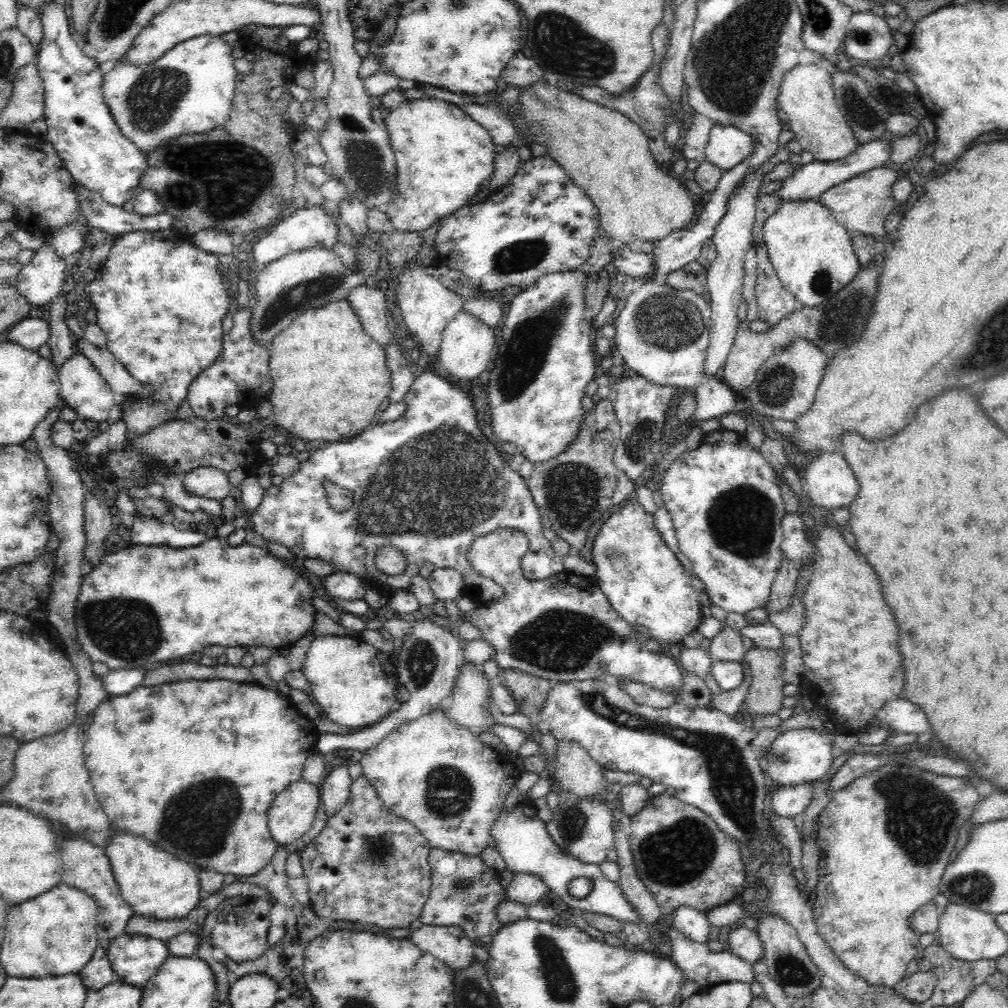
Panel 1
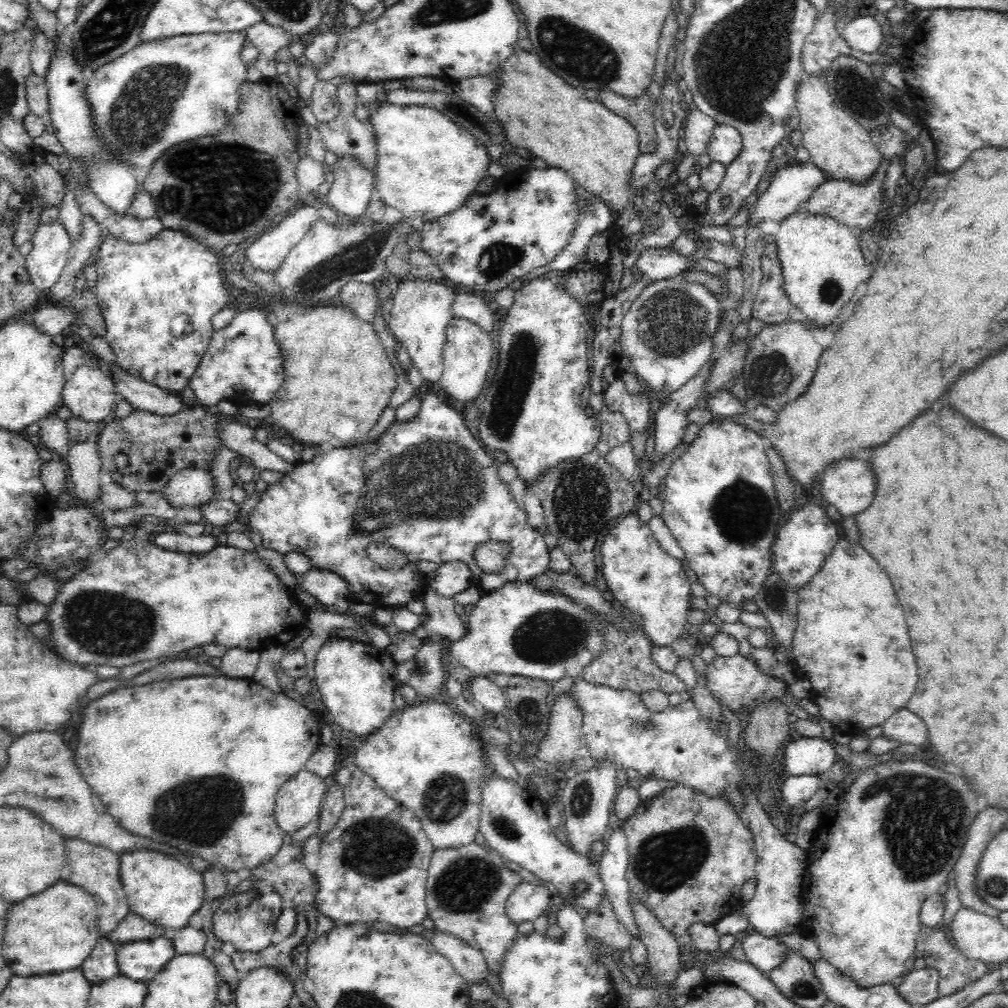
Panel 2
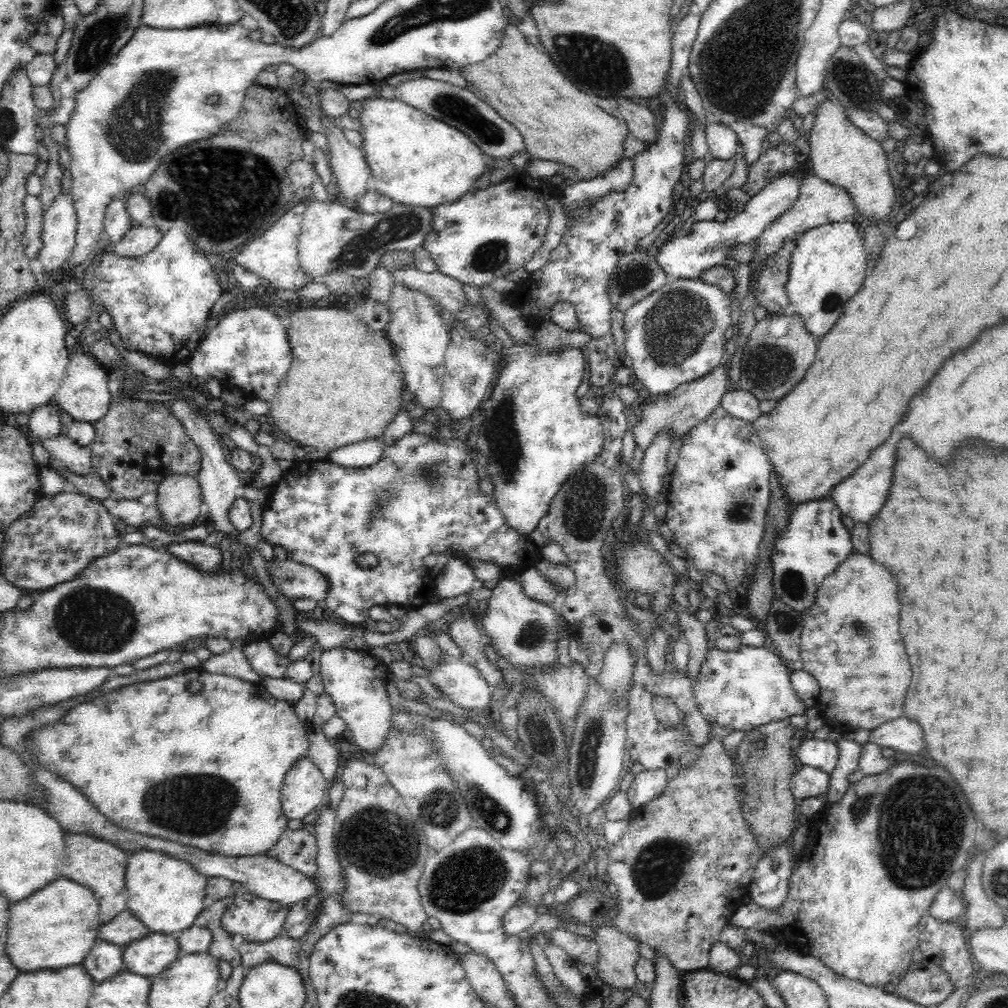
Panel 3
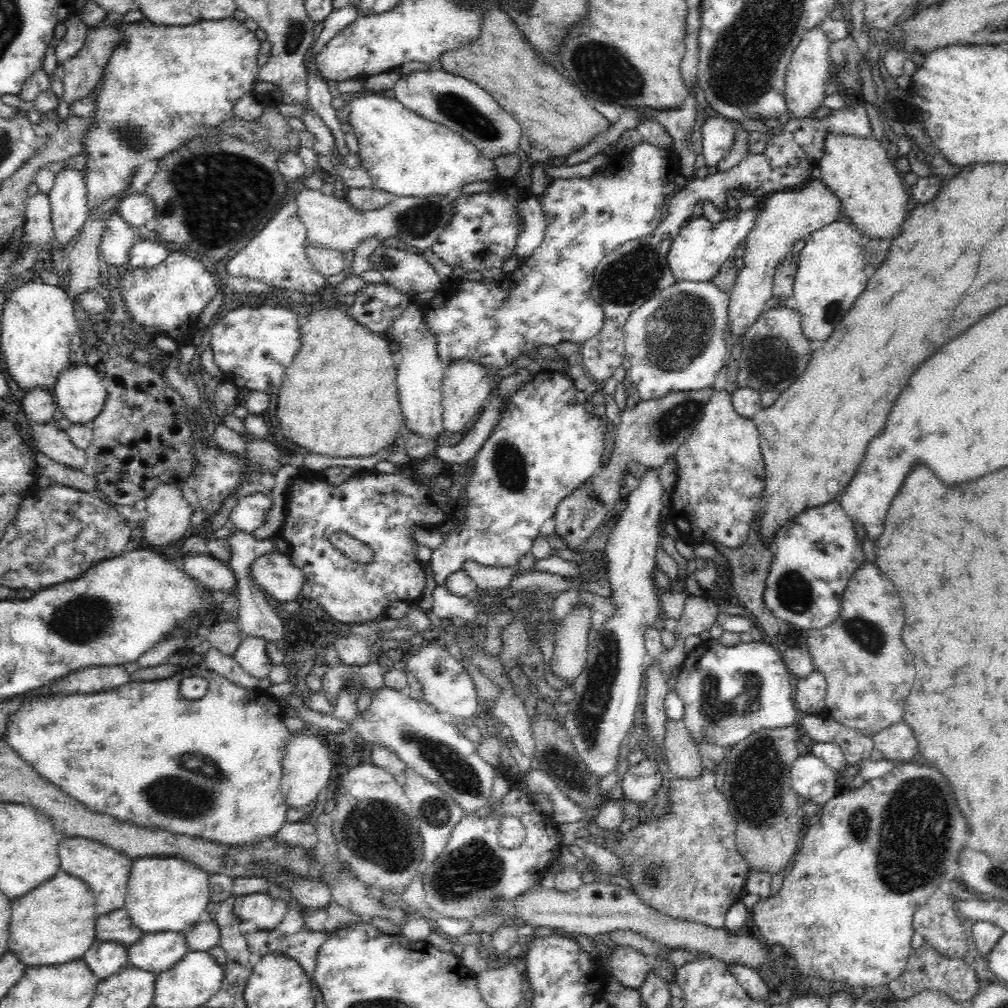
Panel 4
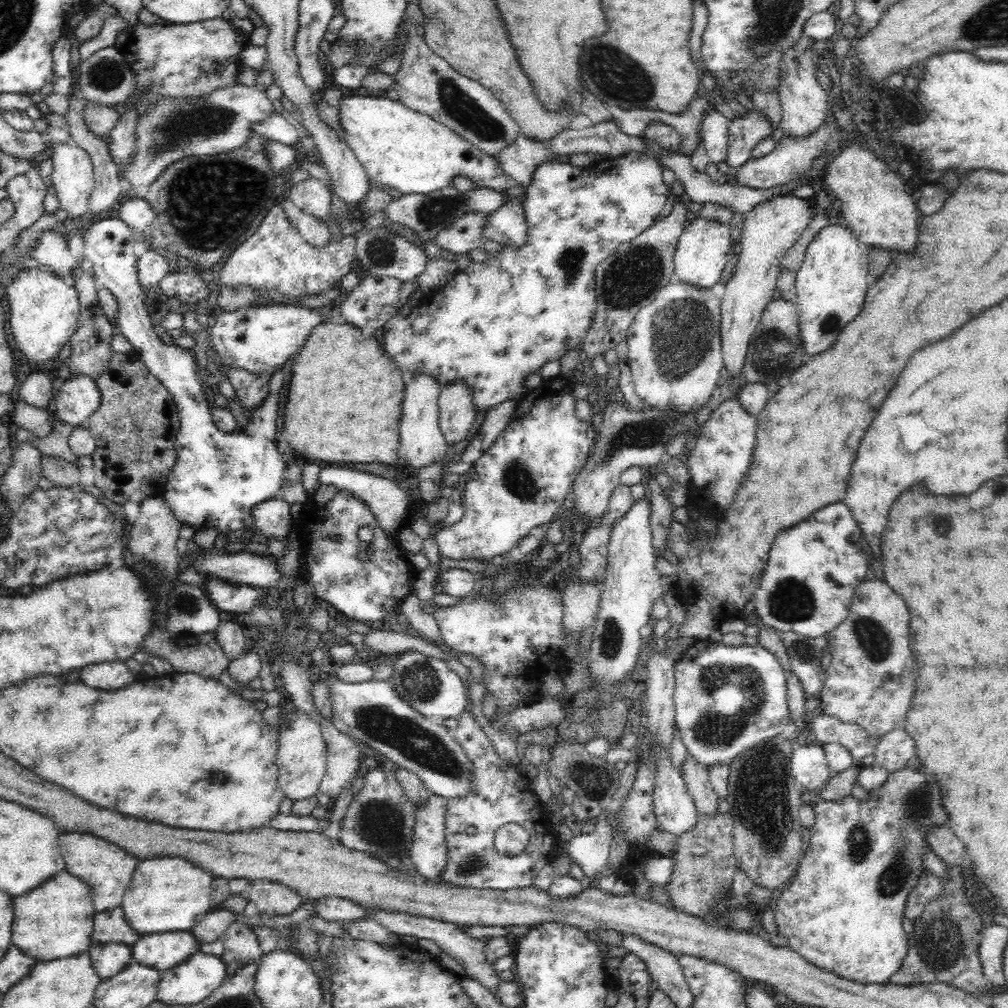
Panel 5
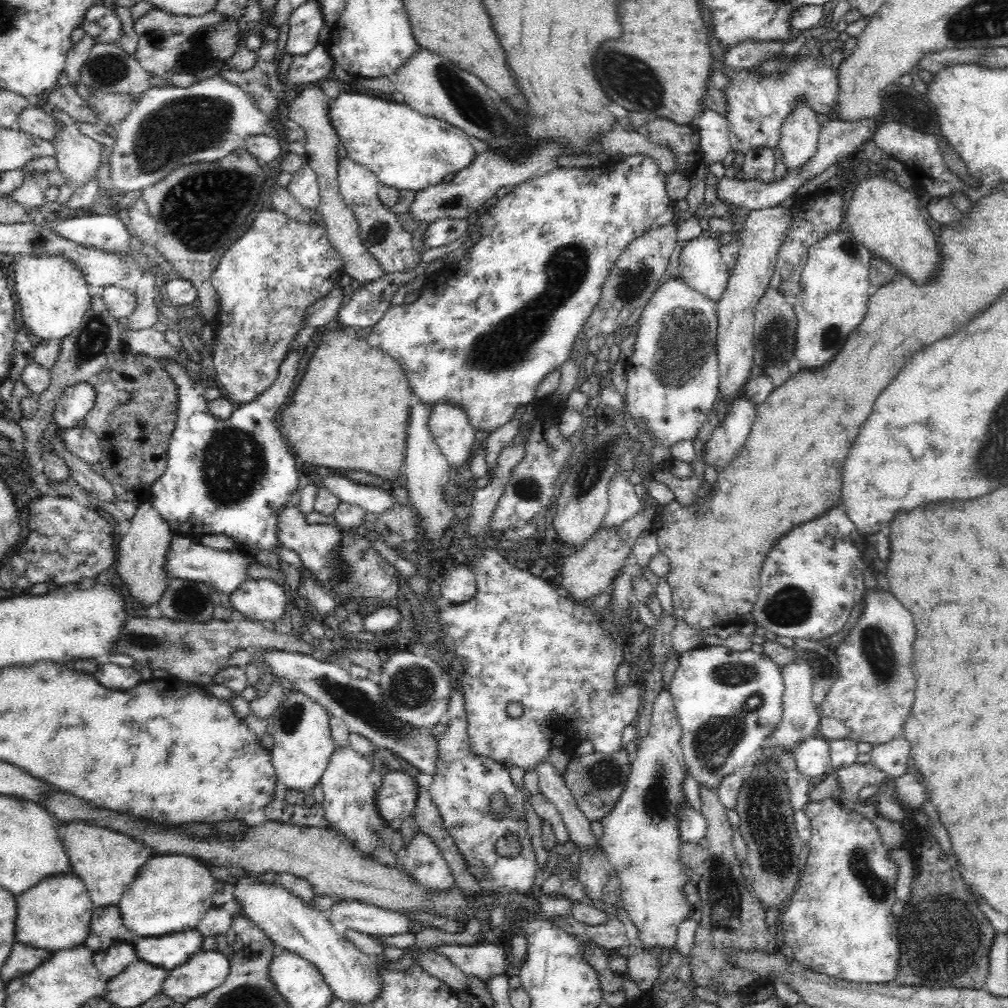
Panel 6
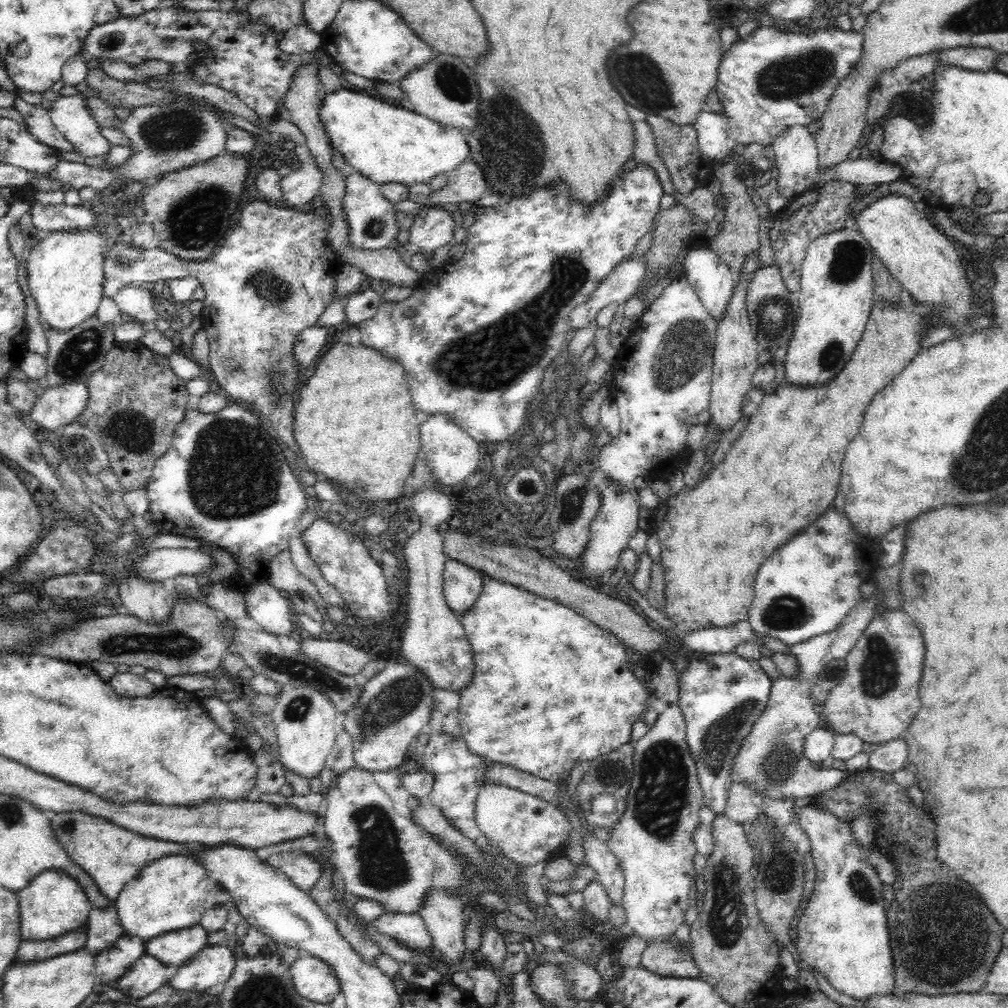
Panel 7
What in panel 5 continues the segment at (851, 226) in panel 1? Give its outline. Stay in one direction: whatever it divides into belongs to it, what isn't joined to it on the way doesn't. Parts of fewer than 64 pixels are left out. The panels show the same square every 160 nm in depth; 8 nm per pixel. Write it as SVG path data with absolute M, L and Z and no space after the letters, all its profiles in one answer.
M793 195L774 196L757 204L745 214L741 232L742 247L737 255L737 265L725 284L721 298L721 340L724 365L732 377L741 377L740 370L746 358L750 337L760 324L766 305L773 300L777 289L777 276L784 255L798 242L816 211L815 196L799 198Z

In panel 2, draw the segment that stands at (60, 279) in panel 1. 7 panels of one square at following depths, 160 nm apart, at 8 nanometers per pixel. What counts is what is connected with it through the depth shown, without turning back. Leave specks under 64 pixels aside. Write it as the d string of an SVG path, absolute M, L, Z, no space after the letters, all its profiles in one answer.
M62 223L41 225L31 238L33 248L25 257L26 273L34 289L44 292L58 282L66 266L70 239Z

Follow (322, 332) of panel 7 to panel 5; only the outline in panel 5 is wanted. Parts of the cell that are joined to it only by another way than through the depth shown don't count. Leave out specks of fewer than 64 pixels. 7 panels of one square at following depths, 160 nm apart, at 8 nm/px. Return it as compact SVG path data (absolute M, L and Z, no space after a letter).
M109 217L88 228L83 238L84 258L93 263L95 279L116 299L121 336L130 342L150 374L168 390L177 405L181 424L176 442L178 464L161 492L171 512L195 529L218 528L218 532L224 533L245 526L251 528L254 526L252 509L278 493L282 474L292 460L274 441L278 396L270 396L264 404L251 410L247 431L236 430L228 434L218 429L208 408L194 352L172 343L164 344L159 330L151 325L139 285L132 230L122 219Z

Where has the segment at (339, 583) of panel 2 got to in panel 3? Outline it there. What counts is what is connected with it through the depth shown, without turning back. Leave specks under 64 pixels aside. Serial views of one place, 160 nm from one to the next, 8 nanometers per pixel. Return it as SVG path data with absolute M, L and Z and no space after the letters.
M291 559L282 562L271 560L267 566L277 589L286 599L293 601L308 598L316 603L328 600L329 582L327 576L315 568L294 562Z

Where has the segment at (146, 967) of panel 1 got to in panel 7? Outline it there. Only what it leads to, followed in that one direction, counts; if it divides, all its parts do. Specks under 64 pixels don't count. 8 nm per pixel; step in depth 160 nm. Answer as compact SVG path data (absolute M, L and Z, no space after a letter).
M194 926L158 936L144 944L144 952L167 966L179 966L192 960L200 950L208 946L208 933L204 928Z

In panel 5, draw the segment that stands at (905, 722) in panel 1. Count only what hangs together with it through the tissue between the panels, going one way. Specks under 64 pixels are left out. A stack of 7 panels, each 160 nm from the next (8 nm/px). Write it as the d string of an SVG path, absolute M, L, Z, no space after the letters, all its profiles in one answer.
M894 728L877 739L873 752L876 762L889 773L907 766L910 758L916 757L914 740L905 729Z

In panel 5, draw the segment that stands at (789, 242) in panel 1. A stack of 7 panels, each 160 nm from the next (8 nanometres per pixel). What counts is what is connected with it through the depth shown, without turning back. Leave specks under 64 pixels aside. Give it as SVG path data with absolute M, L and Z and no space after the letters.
M829 223L810 241L795 278L800 333L806 354L814 356L834 344L838 332L858 316L868 281L867 250L845 223Z

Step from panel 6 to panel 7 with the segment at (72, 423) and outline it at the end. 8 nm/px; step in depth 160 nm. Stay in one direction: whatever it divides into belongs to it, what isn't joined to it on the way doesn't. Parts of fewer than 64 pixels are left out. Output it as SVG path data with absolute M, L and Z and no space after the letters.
M82 382L62 384L62 386L48 388L46 392L39 392L30 416L36 424L39 424L41 430L46 428L46 430L60 432L66 425L78 421L82 411L86 408L88 399L88 386Z

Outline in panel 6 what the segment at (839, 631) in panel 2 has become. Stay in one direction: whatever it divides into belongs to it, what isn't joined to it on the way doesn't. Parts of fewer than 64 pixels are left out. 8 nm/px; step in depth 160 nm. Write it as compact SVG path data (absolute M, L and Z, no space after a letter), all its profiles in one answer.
M882 588L865 589L861 614L855 626L834 649L838 661L838 678L818 705L818 711L822 716L835 718L847 726L853 741L879 745L902 734L902 726L914 702L916 678L912 672L912 642L916 630L914 630L912 614L902 606L900 600L892 596L892 593L885 592Z

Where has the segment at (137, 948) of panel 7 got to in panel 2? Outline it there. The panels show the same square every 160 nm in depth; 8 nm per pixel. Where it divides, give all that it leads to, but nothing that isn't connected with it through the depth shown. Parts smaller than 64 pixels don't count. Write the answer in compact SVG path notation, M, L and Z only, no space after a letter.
M100 937L94 952L82 964L82 972L90 984L97 985L119 975L116 948L117 944L109 938Z

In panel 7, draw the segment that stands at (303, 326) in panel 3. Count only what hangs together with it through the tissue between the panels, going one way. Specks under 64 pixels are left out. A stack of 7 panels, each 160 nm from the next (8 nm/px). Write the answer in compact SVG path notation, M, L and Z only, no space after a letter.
M339 338L336 343L322 356L322 360L316 366L316 372L308 378L308 382L304 384L304 388L300 390L300 398L298 404L294 408L294 438L298 442L299 452L306 462L308 467L312 468L314 472L320 472L324 476L328 476L330 480L339 480L348 487L355 487L360 489L362 495L357 497L356 504L362 503L358 500L393 500L397 496L403 494L402 487L410 477L412 470L415 466L415 461L420 449L420 423L416 419L417 410L413 404L409 385L406 384L407 376L402 366L395 362L393 359L387 358L384 354L376 350L366 347L365 345L352 346L346 343L343 338Z

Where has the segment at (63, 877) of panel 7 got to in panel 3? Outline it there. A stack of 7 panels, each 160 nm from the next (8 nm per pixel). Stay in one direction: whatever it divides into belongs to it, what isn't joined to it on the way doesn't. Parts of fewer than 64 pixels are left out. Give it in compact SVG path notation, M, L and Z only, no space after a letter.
M60 876L40 892L10 906L6 954L20 972L56 970L80 964L92 950L102 924L88 887Z

